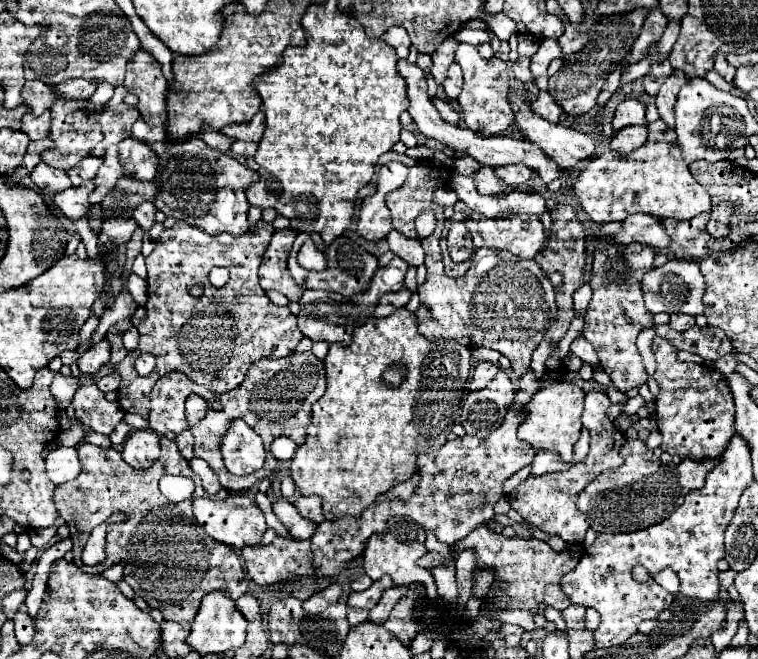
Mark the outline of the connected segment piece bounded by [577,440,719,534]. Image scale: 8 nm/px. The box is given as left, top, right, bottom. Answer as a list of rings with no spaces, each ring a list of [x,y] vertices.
[[[627,440],[621,448],[623,464],[617,470],[599,474],[577,498],[579,510],[585,514],[595,532],[637,532],[671,516],[685,500],[689,490],[703,488],[707,472],[711,472],[719,458],[683,458],[679,464],[661,464],[659,458],[641,440]]]

